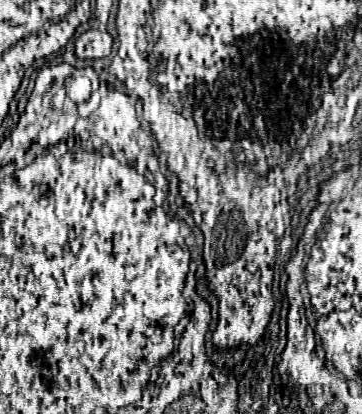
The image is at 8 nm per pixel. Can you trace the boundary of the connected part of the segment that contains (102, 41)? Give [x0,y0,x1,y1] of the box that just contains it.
[75,28,113,60]

